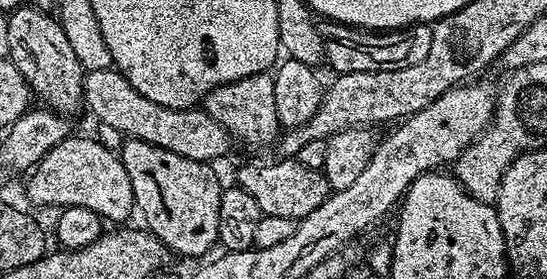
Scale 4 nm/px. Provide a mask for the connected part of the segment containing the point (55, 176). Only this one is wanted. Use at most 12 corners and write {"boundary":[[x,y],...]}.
{"boundary":[[69,136],[27,175],[36,206],[133,213],[115,149]]}

